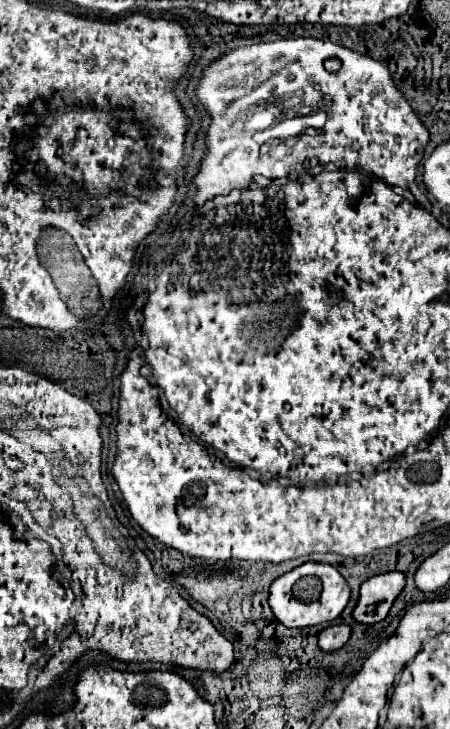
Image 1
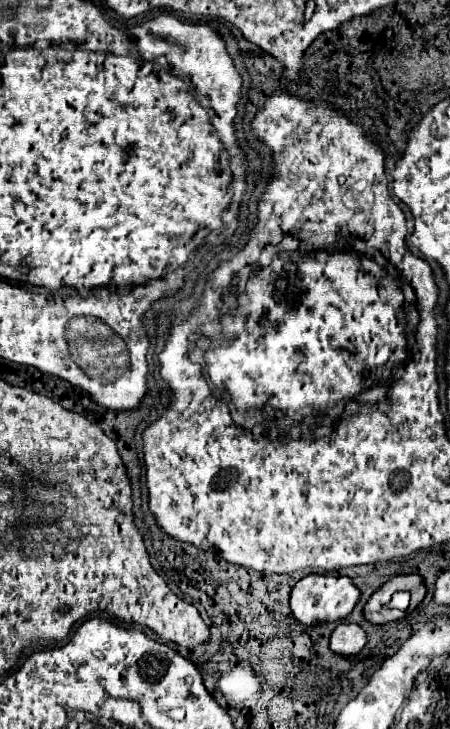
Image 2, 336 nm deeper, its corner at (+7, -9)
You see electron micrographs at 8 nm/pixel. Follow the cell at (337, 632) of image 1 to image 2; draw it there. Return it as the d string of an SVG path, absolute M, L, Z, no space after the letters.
M339 624L331 634L331 650L341 656L359 654L367 644L367 632L359 624Z

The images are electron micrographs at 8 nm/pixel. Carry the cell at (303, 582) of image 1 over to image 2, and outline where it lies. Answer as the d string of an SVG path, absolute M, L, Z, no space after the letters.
M309 574L295 584L291 592L291 610L293 610L293 616L305 626L337 622L337 620L347 618L353 612L355 604L359 602L359 596L361 596L359 588L347 576Z

